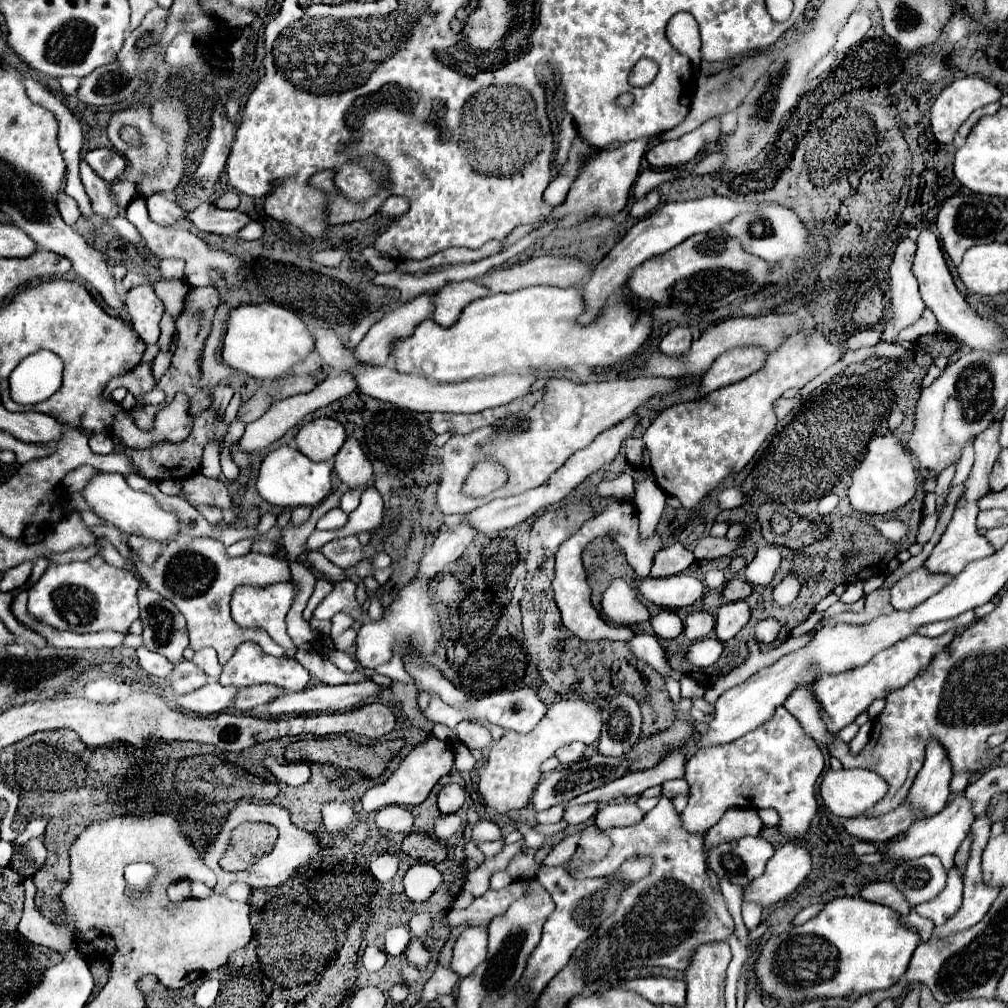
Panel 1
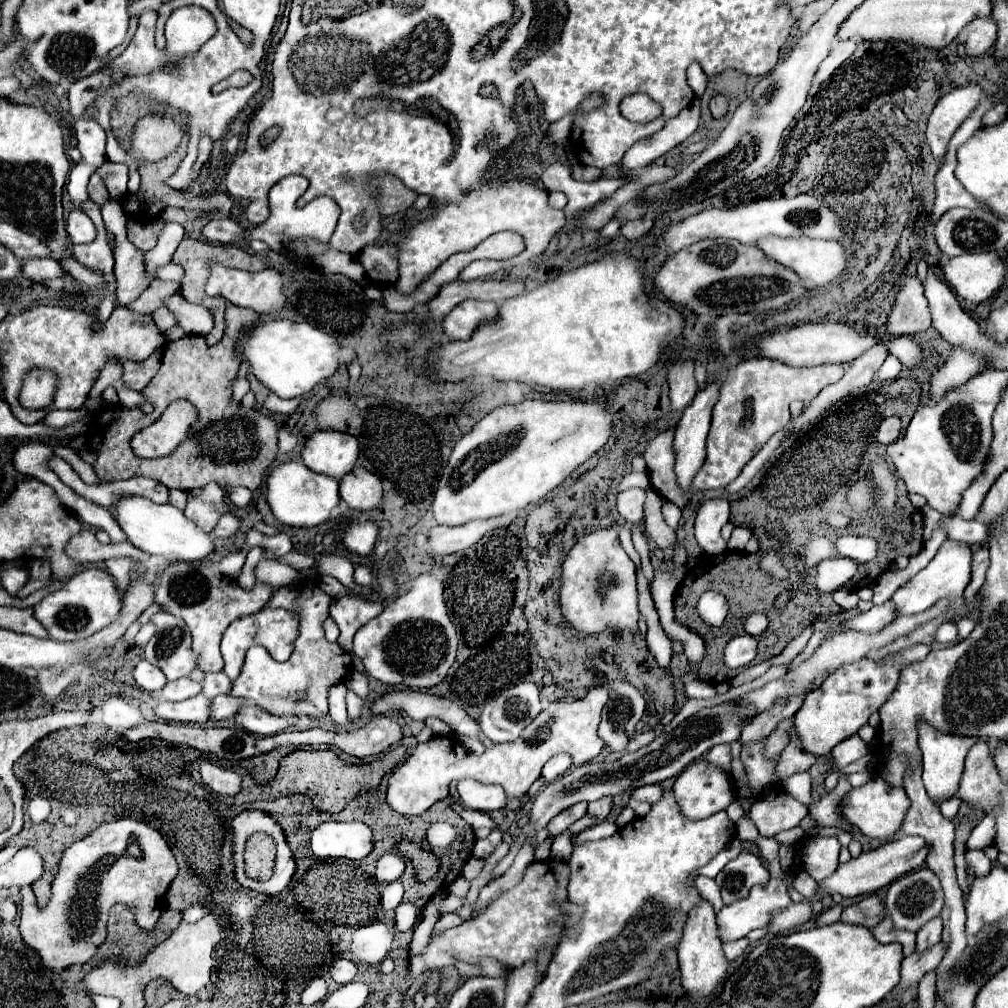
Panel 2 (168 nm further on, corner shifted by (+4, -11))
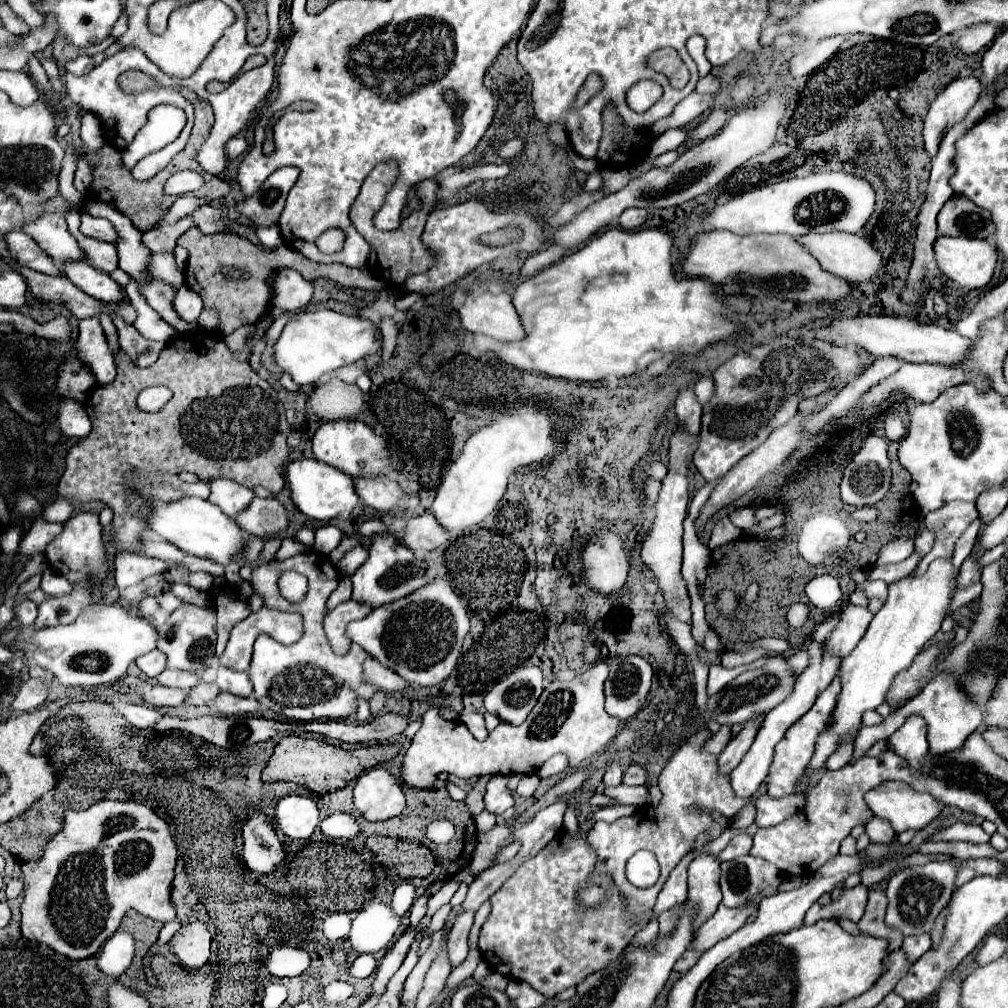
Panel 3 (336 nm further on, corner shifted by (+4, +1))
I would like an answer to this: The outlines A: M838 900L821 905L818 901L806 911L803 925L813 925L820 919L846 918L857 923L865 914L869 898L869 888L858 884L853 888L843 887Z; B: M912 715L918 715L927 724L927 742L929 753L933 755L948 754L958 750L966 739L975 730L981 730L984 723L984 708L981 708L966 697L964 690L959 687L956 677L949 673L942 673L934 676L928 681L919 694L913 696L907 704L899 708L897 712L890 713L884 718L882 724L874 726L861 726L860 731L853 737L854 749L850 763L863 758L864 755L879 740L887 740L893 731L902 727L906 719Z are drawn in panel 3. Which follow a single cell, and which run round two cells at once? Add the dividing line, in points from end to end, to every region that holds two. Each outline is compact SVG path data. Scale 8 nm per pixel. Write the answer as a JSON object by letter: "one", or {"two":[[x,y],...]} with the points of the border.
{"A":"one","B":"one"}

